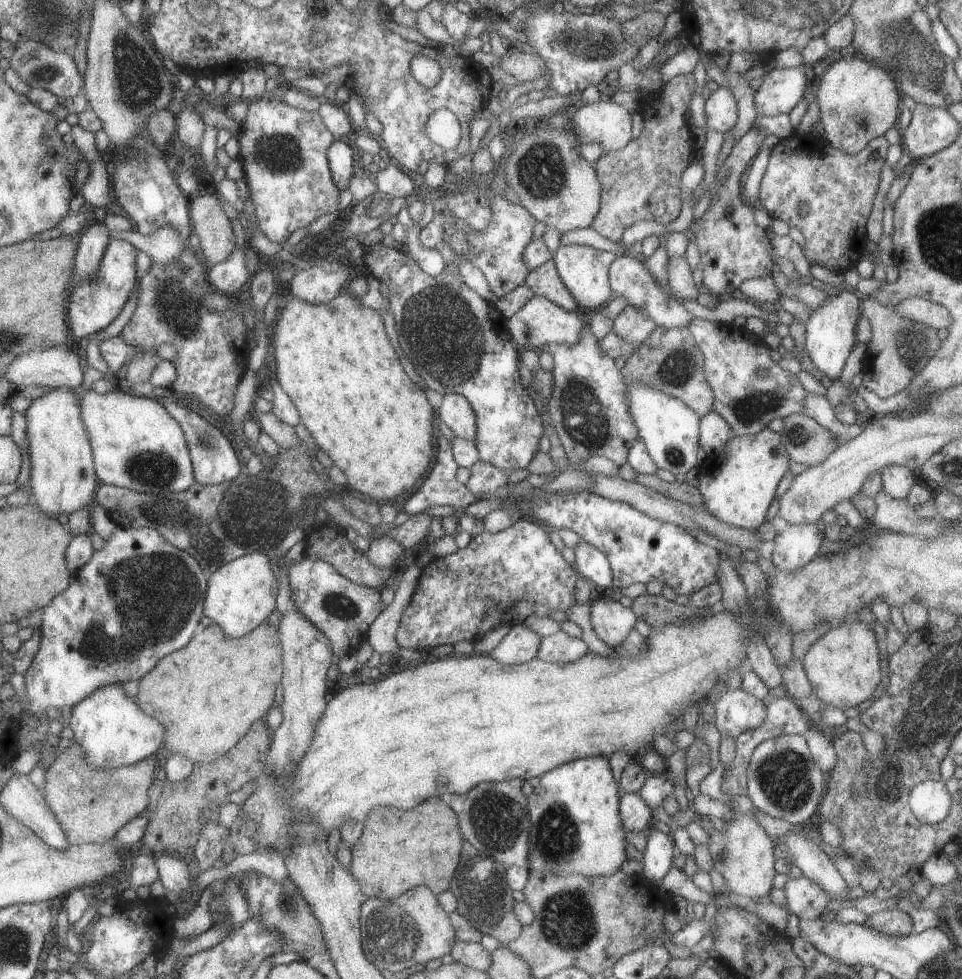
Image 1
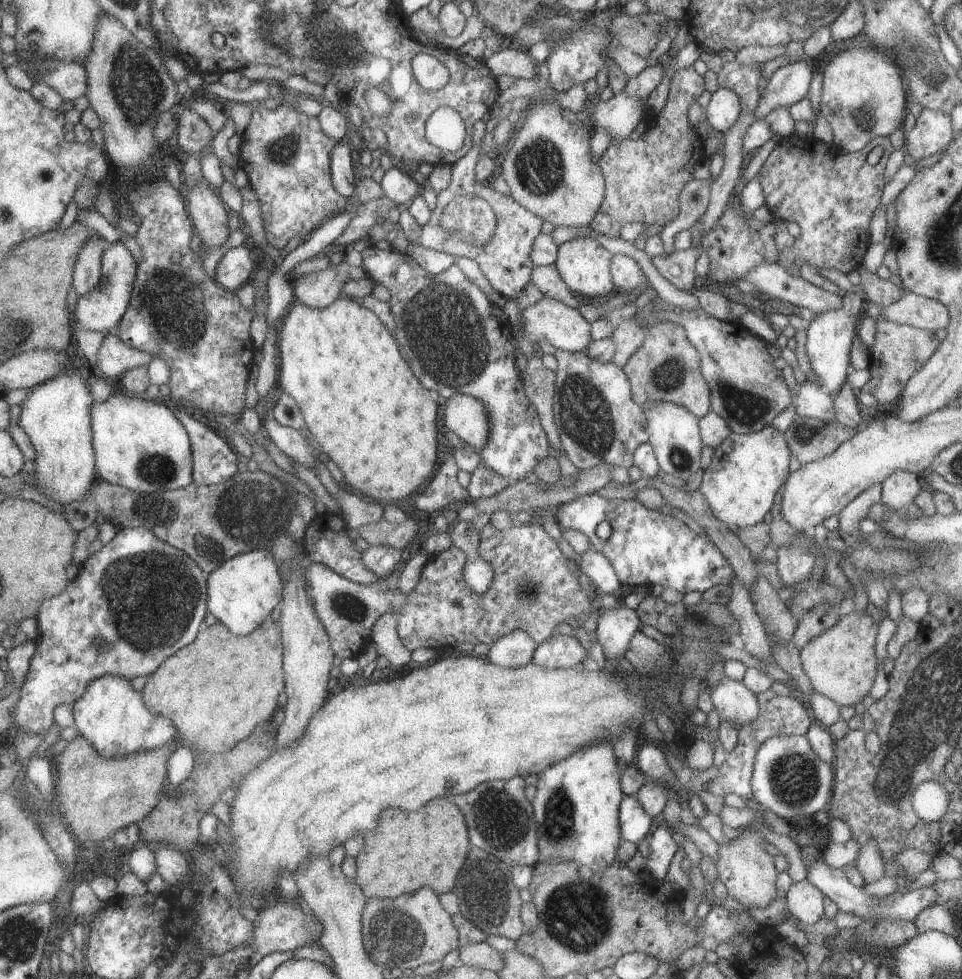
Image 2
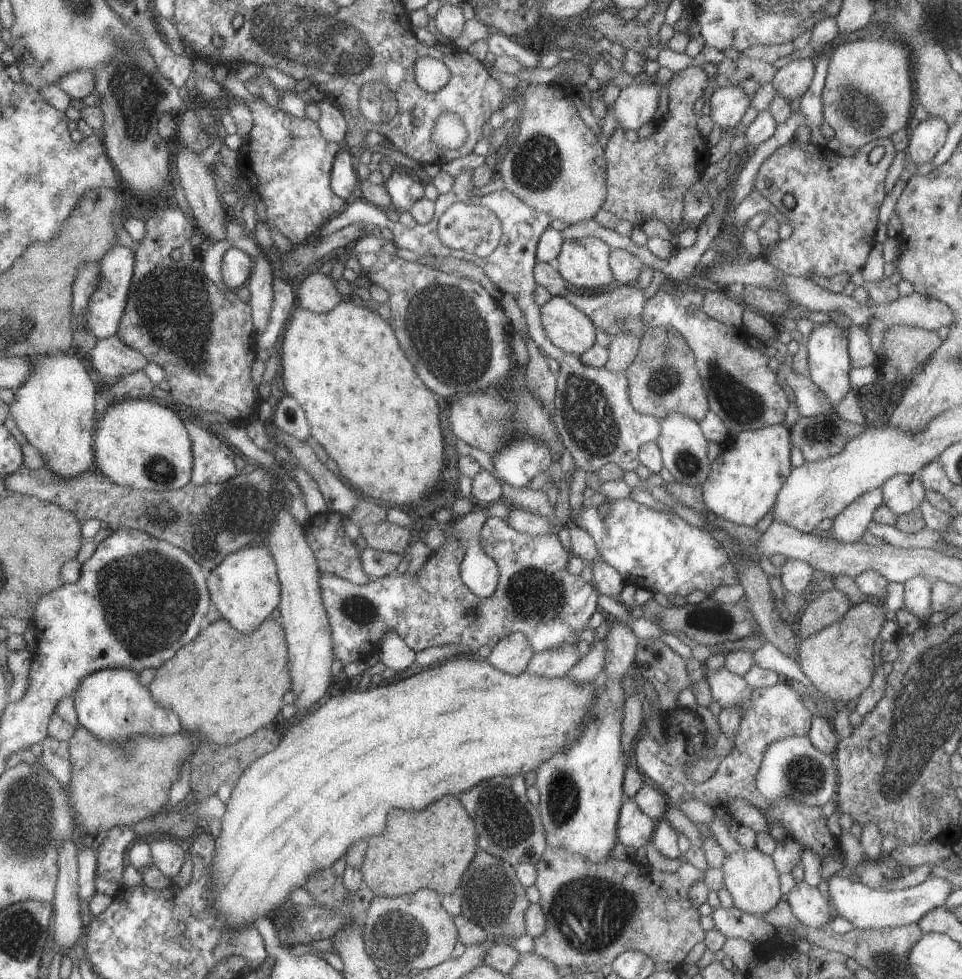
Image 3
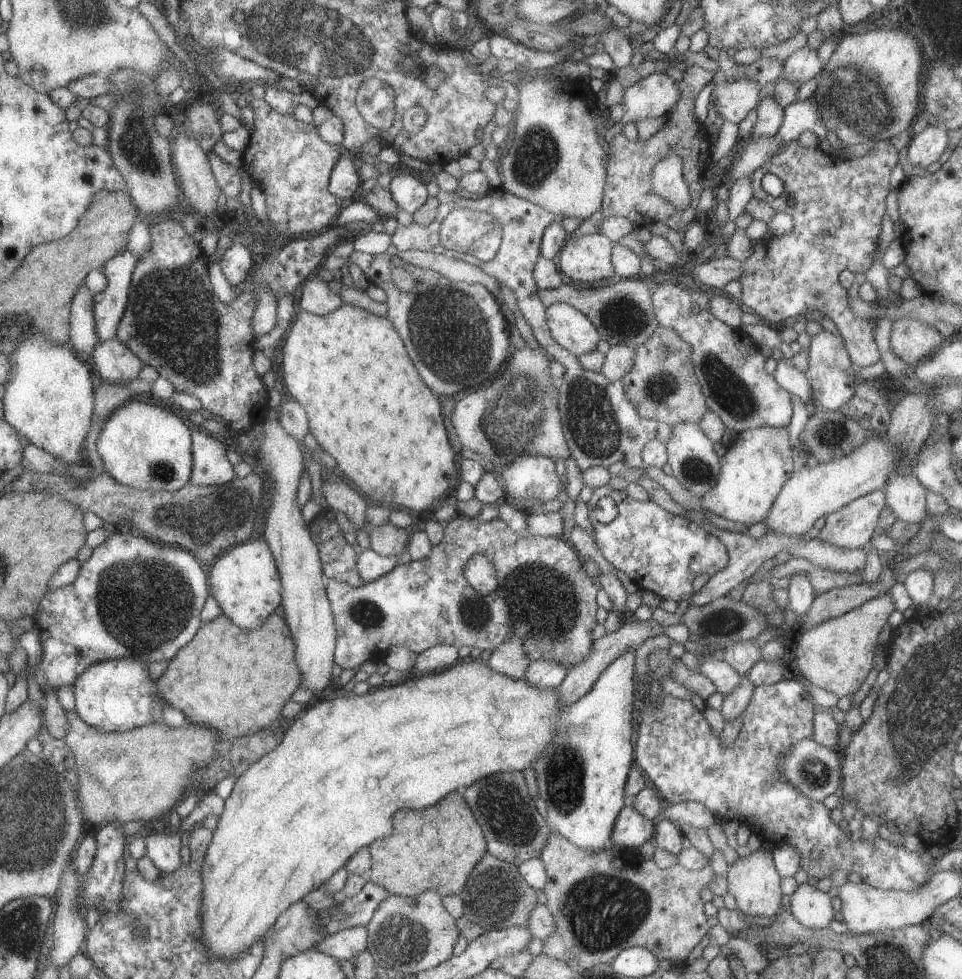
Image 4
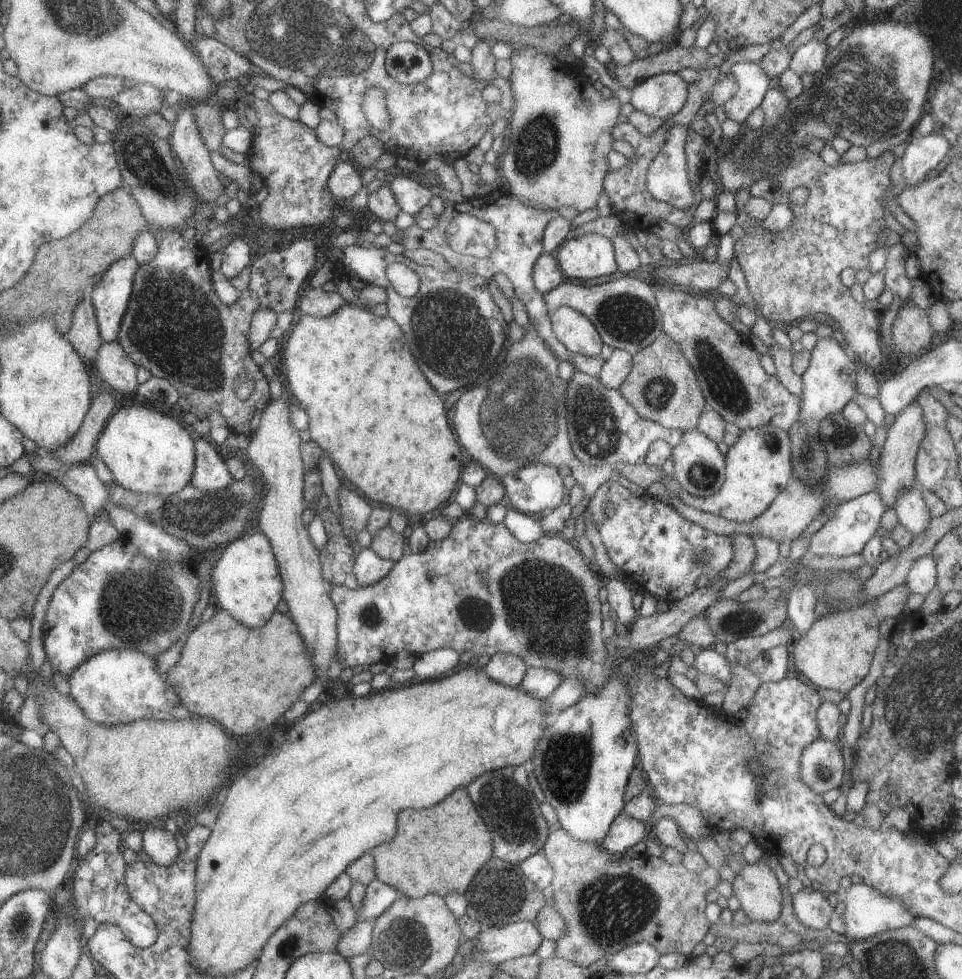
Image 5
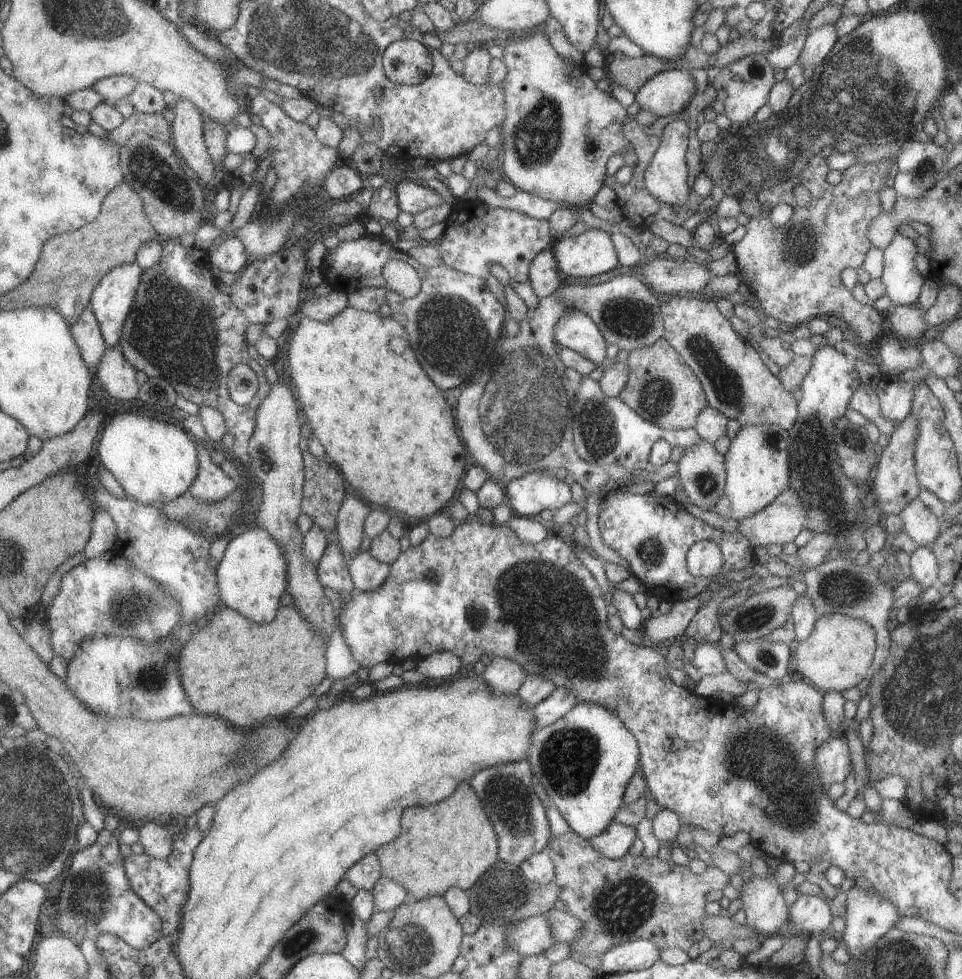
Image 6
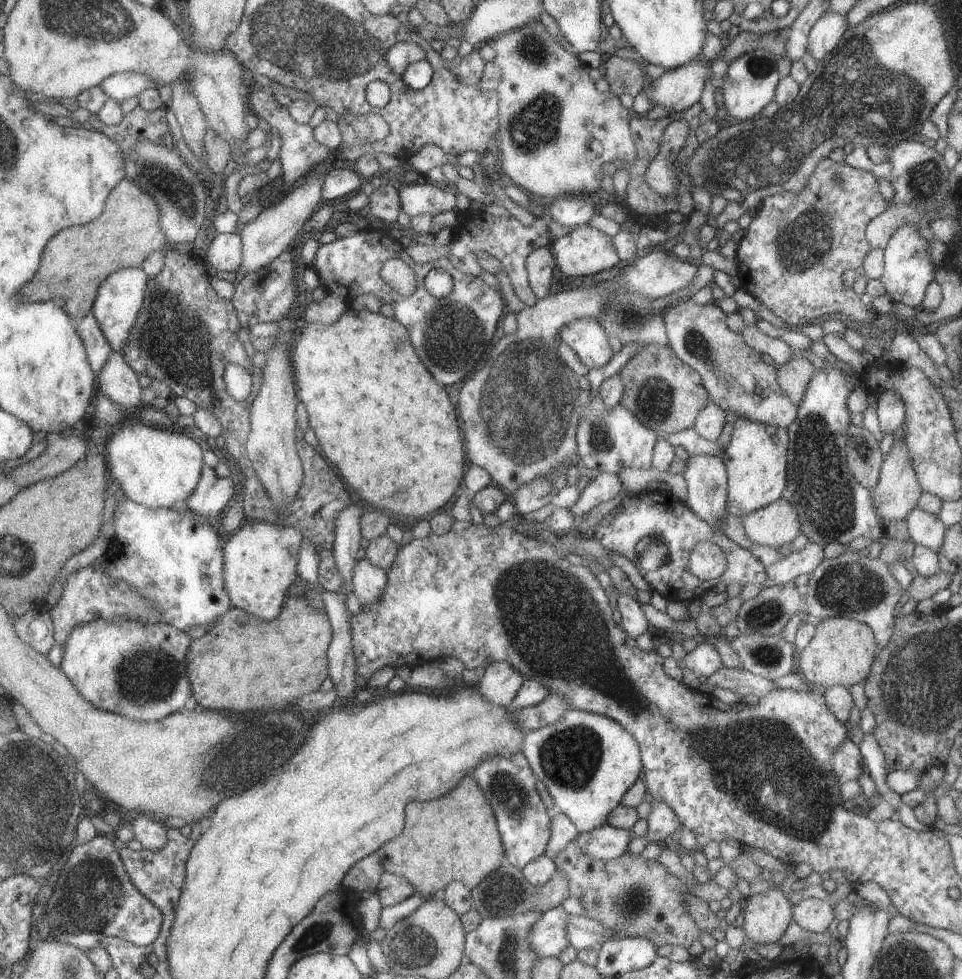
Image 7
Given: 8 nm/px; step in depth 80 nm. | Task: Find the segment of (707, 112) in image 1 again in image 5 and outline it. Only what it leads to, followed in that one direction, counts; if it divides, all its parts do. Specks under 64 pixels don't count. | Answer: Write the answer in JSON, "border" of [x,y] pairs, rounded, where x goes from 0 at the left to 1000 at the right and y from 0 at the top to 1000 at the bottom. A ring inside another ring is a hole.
{"border":[[[772,62],[762,65],[757,72],[758,79],[766,84],[766,94],[752,108],[755,121],[772,126],[782,112],[789,109],[795,94],[799,91],[799,78],[789,67],[789,62]]]}

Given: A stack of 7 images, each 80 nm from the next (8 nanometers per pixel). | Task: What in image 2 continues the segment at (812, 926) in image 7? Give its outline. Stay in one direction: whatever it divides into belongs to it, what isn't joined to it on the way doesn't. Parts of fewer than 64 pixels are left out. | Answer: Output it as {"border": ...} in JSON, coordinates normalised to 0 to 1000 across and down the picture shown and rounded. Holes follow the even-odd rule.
{"border":[[[838,897],[822,902],[815,915],[820,933],[835,945],[843,945],[857,936],[857,913]]]}

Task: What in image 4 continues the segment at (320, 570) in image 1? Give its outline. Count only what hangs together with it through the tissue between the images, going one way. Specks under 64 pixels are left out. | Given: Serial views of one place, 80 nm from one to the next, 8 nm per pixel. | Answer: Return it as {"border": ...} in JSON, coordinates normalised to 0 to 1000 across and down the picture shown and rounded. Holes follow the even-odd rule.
{"border":[[[476,525],[462,535],[462,546],[456,556],[448,559],[444,570],[413,576],[403,585],[375,599],[366,600],[351,592],[339,591],[338,605],[347,631],[349,653],[347,675],[350,680],[367,682],[379,675],[397,674],[404,659],[416,658],[432,669],[450,659],[471,658],[474,662],[488,660],[492,668],[501,664],[512,666],[533,649],[543,652],[550,674],[572,674],[587,677],[590,682],[602,676],[614,662],[612,645],[621,637],[619,606],[623,602],[617,590],[608,587],[605,572],[583,547],[541,549],[518,527],[506,533],[495,534]],[[491,566],[501,566],[511,572],[517,587],[517,599],[510,607],[500,609],[481,590],[481,577]]]}

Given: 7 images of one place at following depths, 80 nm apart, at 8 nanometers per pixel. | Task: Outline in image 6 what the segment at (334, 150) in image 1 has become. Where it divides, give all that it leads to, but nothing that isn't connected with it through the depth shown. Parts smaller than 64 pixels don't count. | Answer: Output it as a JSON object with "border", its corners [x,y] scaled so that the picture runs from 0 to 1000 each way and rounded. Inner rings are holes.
{"border":[[[361,165],[357,170],[350,170],[340,176],[335,192],[344,203],[359,202],[369,196],[376,196],[377,186],[375,183],[377,180]]]}

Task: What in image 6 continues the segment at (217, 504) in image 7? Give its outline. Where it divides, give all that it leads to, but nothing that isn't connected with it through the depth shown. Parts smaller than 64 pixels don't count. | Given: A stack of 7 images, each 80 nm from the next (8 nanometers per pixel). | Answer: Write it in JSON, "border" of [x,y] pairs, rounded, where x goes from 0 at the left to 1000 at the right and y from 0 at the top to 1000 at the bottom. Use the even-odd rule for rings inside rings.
{"border":[[[215,451],[207,453],[208,456],[208,480],[204,493],[198,499],[198,503],[209,513],[226,515],[234,511],[241,505],[242,492],[238,486],[232,484],[232,480],[219,472],[217,460],[219,456]]]}

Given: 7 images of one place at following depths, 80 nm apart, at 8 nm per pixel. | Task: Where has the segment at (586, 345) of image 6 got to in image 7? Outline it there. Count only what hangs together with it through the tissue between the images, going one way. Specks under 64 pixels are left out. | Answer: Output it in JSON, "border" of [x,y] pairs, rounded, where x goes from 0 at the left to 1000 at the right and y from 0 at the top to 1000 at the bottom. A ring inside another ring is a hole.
{"border":[[[601,325],[600,327],[595,327],[589,331],[583,332],[580,337],[579,346],[579,349],[588,351],[594,355],[611,378],[628,373],[637,362],[631,350],[632,343],[617,325]]]}

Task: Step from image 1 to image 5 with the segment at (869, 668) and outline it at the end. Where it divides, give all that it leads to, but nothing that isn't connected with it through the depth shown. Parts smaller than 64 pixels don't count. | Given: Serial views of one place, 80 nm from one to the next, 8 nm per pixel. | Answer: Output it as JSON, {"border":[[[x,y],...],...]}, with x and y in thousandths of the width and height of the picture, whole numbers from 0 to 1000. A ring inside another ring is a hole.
{"border":[[[937,597],[913,609],[910,617],[883,620],[849,630],[837,648],[826,650],[822,665],[824,678],[832,692],[846,703],[883,707],[893,699],[903,684],[903,678],[912,660],[915,648],[912,639],[919,631],[928,631],[940,620],[942,609],[947,606],[942,598]]]}

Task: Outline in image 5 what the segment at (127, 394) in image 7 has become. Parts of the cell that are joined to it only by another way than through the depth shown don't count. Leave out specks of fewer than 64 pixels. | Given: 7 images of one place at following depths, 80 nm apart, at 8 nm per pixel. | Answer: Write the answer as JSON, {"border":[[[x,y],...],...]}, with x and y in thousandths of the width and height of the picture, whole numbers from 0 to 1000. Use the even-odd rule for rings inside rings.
{"border":[[[123,347],[107,350],[97,372],[100,373],[104,386],[116,396],[117,400],[122,400],[125,404],[143,400],[147,393],[143,380],[147,374],[134,364]]]}

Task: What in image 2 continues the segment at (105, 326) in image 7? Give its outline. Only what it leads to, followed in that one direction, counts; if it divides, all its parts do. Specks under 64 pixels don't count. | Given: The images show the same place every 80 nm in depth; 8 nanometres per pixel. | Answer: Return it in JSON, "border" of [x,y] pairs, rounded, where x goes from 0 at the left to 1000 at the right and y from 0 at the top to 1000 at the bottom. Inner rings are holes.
{"border":[[[121,244],[108,257],[107,282],[105,288],[90,300],[80,304],[78,327],[81,335],[86,337],[121,339],[125,329],[136,311],[137,300],[141,293],[143,268],[130,246]]]}

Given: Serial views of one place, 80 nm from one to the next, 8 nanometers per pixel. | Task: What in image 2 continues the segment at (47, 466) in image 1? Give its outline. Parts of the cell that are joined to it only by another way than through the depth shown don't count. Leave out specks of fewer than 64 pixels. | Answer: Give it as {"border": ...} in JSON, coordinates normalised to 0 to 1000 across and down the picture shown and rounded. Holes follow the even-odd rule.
{"border":[[[77,377],[72,383],[53,387],[48,391],[36,395],[31,406],[22,413],[22,426],[20,433],[32,446],[37,461],[36,482],[40,485],[40,502],[46,504],[50,511],[55,511],[61,515],[72,516],[83,512],[97,498],[98,493],[103,489],[100,477],[100,460],[98,458],[98,445],[96,438],[96,413],[99,411],[89,387],[91,379]]]}

